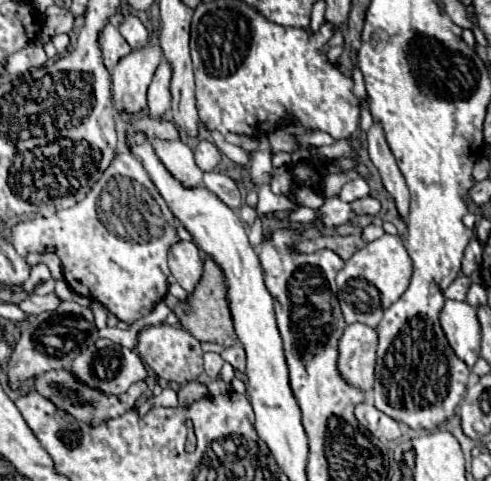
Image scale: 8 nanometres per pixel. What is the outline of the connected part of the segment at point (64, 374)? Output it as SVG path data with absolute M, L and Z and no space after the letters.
M61 368L61 370L49 370L45 374L39 374L35 378L35 390L43 398L47 398L49 402L53 402L59 410L63 410L69 416L73 416L77 422L89 424L89 426L99 426L101 422L117 418L117 414L121 416L121 414L129 412L135 406L135 402L139 400L139 396L145 394L147 384L145 382L135 382L125 394L113 396L113 394L105 394L105 392L101 392L97 388L91 388L91 386L83 384L69 368Z

